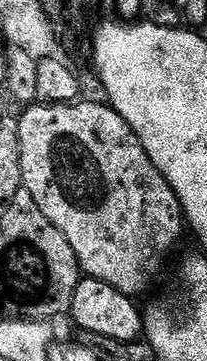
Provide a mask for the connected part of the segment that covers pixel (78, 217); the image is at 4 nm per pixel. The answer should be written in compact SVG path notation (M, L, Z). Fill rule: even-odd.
M84 101L32 104L25 114L19 115L23 189L34 196L34 204L42 208L42 216L66 236L87 277L102 280L129 296L144 294L159 280L172 249L186 234L184 210L174 188L154 168L154 160L146 156L146 148L142 148L124 117L103 101Z

